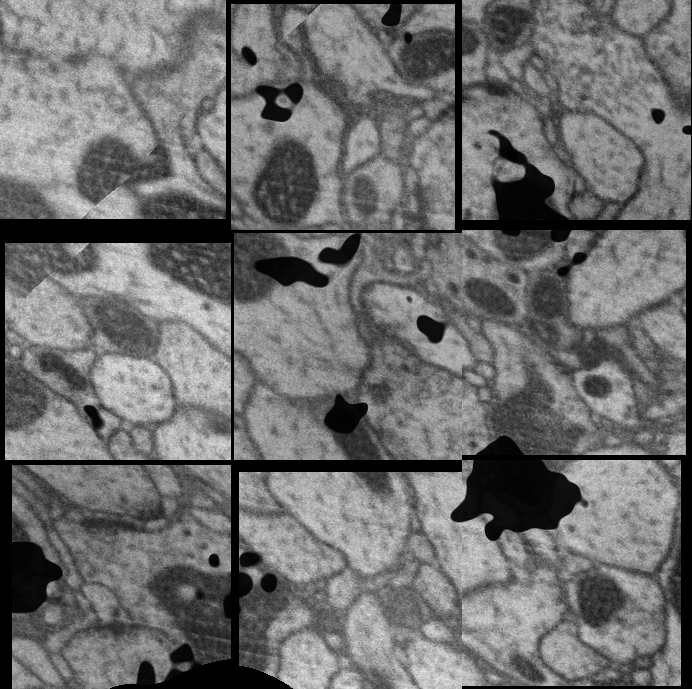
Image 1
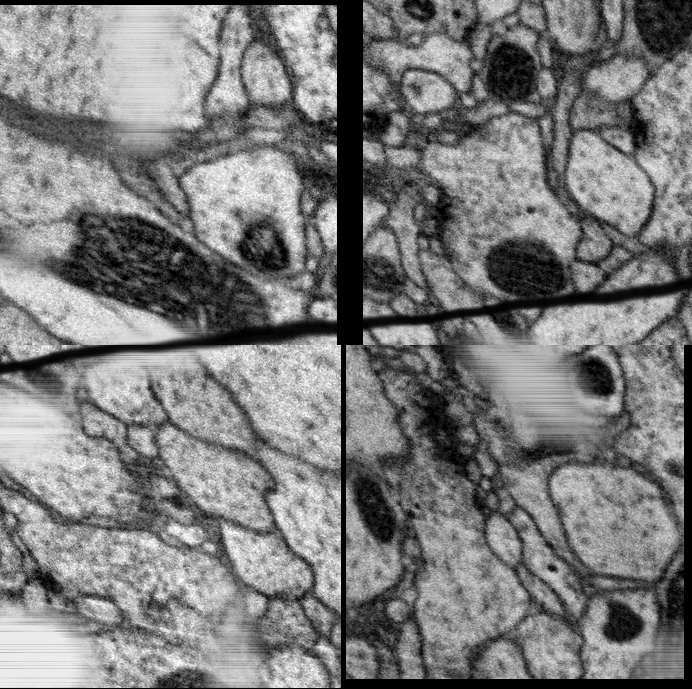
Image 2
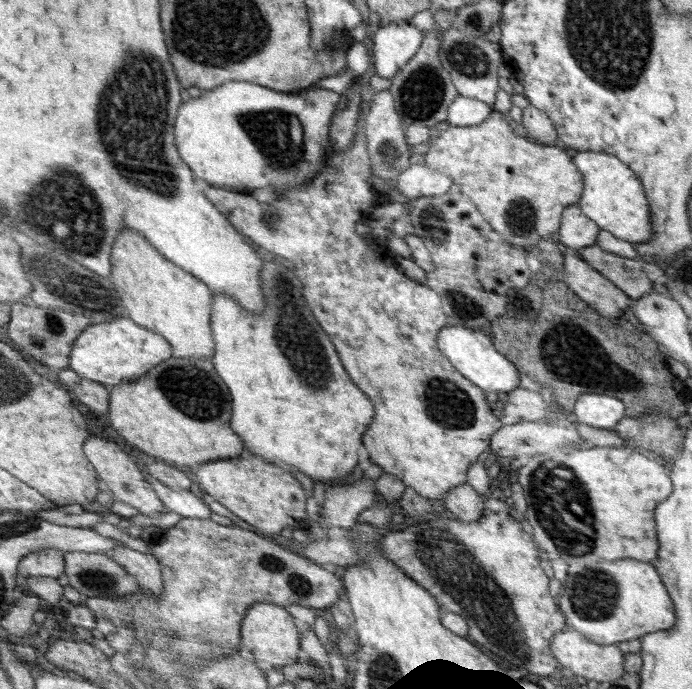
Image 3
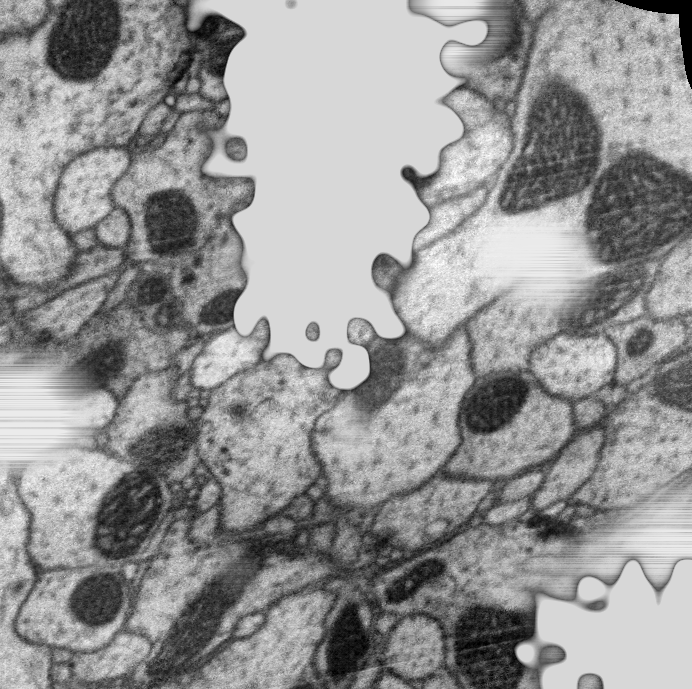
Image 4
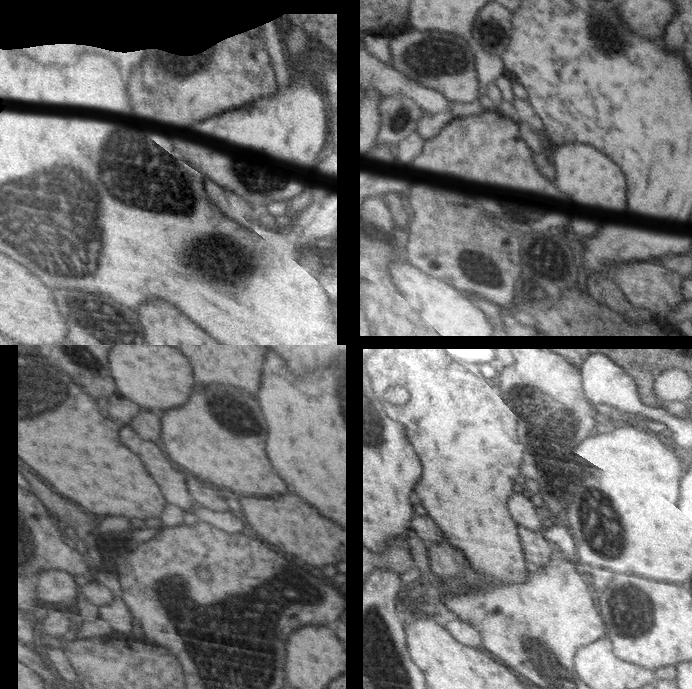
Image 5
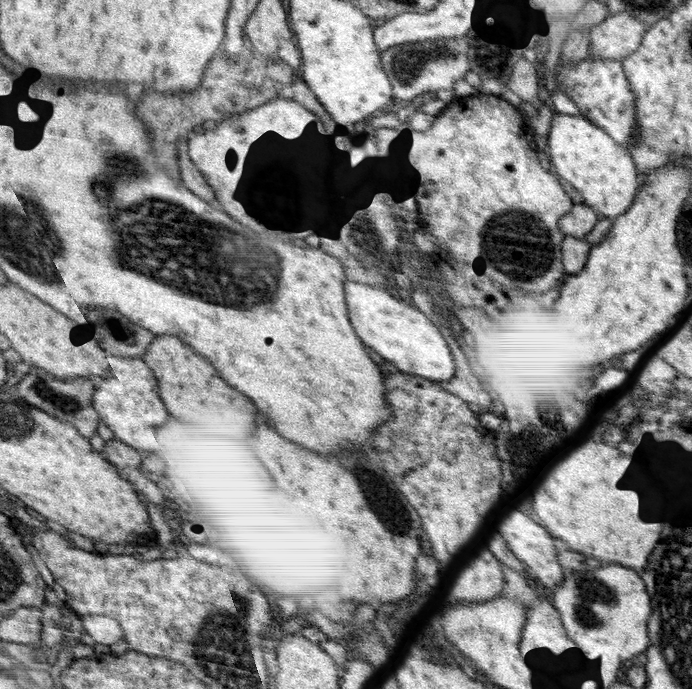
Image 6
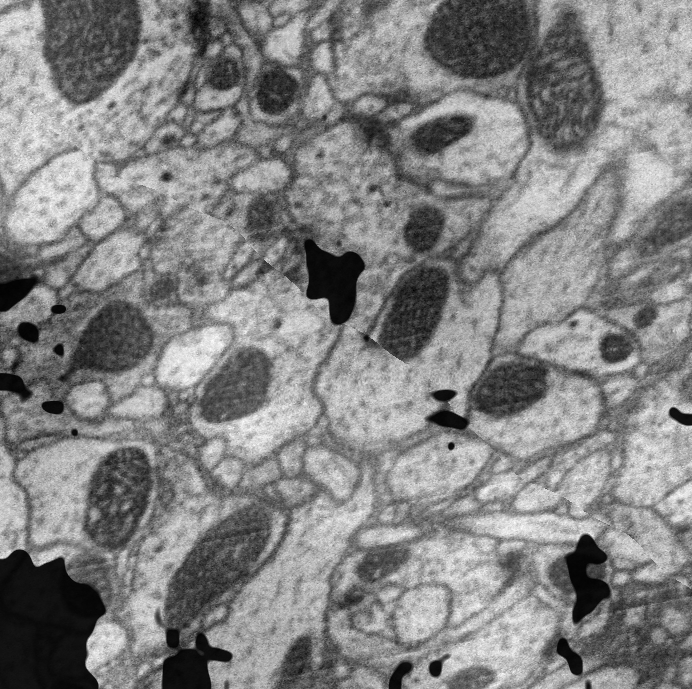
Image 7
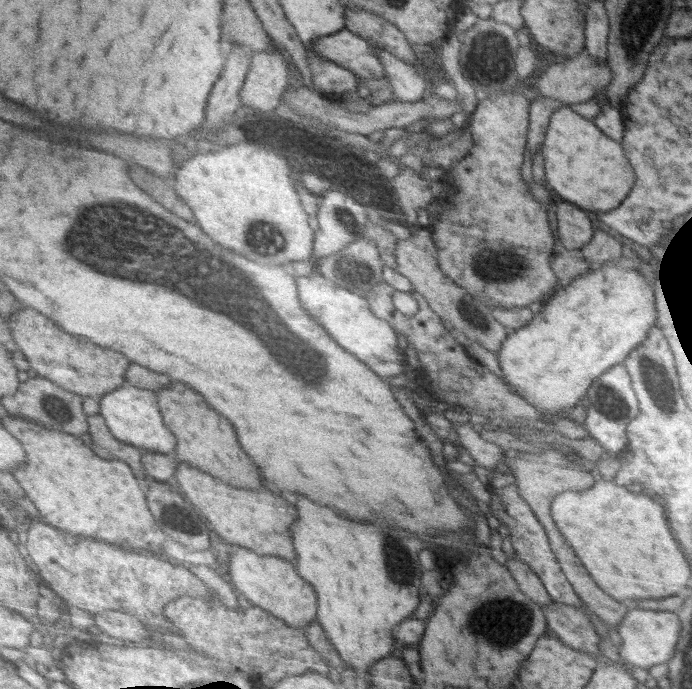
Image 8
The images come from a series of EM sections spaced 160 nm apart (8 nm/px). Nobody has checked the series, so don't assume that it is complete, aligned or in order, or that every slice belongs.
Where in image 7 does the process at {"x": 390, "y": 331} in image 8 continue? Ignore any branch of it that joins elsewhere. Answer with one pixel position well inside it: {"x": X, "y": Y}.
{"x": 183, "y": 360}

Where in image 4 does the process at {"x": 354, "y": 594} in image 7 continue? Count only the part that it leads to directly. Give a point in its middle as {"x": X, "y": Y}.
{"x": 504, "y": 630}

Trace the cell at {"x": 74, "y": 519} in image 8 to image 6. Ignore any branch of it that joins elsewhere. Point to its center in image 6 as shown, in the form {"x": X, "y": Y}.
{"x": 45, "y": 462}

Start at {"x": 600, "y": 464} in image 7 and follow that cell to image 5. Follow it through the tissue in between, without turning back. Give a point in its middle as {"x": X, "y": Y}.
{"x": 172, "y": 483}

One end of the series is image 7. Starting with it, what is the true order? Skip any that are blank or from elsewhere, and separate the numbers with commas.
7, 3, 4, 5, 1, 6, 2, 8

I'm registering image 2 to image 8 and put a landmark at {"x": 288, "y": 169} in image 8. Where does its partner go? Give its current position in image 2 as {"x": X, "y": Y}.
{"x": 281, "y": 190}

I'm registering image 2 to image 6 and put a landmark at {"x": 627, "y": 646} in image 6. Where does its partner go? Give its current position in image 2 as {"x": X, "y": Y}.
{"x": 634, "y": 654}

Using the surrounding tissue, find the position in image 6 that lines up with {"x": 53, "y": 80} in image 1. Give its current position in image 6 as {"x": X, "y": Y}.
{"x": 64, "y": 71}

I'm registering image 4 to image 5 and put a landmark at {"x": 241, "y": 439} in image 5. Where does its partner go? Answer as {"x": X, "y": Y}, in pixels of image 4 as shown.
{"x": 483, "y": 439}

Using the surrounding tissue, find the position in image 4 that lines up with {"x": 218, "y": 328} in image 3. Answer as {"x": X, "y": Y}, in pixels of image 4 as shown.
{"x": 473, "y": 328}

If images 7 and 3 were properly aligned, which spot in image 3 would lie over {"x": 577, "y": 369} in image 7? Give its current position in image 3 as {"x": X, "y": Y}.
{"x": 124, "y": 362}

